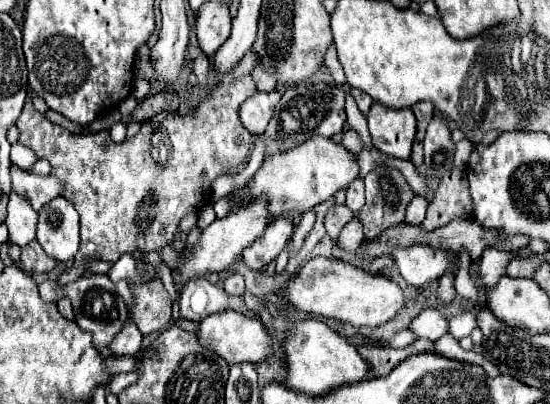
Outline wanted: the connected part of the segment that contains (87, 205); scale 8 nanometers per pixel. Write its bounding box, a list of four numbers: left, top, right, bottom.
[17,71,257,265]

